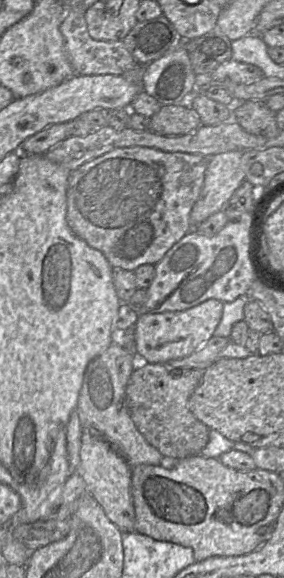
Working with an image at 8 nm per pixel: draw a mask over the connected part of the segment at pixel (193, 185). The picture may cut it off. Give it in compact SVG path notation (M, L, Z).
M125 147L114 149L100 157L84 163L72 171L68 179L66 221L71 231L89 246L101 251L113 269L134 271L143 264L157 264L166 252L180 241L193 227L190 222L190 212L197 201L204 183L205 172L208 167L208 158L199 154L183 152L164 152L149 147Z

